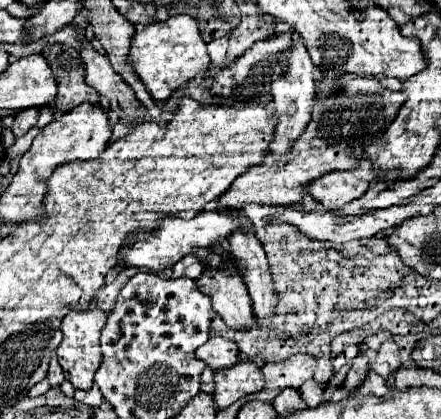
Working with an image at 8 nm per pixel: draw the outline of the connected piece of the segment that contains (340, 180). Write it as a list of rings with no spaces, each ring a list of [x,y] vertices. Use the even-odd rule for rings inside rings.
[[[366,158],[360,162],[358,168],[350,170],[350,172],[330,172],[328,176],[314,180],[308,186],[308,192],[324,208],[332,210],[332,208],[340,208],[340,206],[360,198],[368,190],[370,182],[374,182],[374,180],[376,180],[374,164]]]

